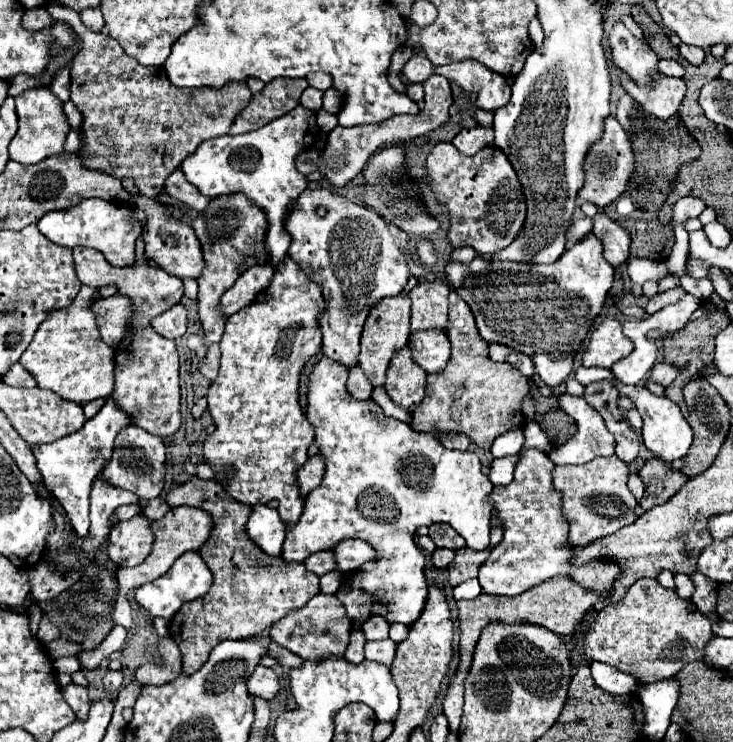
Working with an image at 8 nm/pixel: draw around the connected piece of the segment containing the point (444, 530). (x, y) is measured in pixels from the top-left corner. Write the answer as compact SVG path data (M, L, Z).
M432 524L430 526L430 538L434 540L434 544L438 548L458 550L458 548L464 548L466 546L464 538L450 524Z

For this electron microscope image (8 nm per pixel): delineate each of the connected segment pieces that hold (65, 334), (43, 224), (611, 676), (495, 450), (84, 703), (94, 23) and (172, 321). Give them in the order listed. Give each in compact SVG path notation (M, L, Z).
M82 286L70 308L54 310L36 330L34 340L20 358L20 364L34 376L40 388L52 390L76 404L106 398L114 386L114 350L100 338L94 312L90 310L96 292L96 288Z
M88 198L82 200L74 208L54 210L40 218L38 230L52 242L74 248L74 246L88 246L100 250L108 262L116 266L130 266L134 264L134 246L136 238L140 236L140 224L132 218L130 208L126 204L116 204L108 200Z
M592 662L590 670L592 670L594 684L600 690L606 690L608 694L624 696L624 694L632 694L638 688L638 682L630 678L630 674L622 674L620 670L614 670L602 662Z
M508 430L506 434L498 436L490 448L490 452L494 456L508 456L508 454L516 454L524 444L524 434L522 430Z
M68 684L62 688L64 700L70 704L70 708L76 712L78 718L86 718L88 708L90 708L90 700L88 700L88 690L84 686L78 684Z
M92 8L92 10L82 10L80 18L84 22L84 26L92 32L100 32L104 30L104 16L100 12L100 8Z
M182 302L174 304L170 310L162 312L160 316L156 316L152 320L152 326L154 330L164 336L164 338L170 338L170 340L176 340L180 338L184 332L186 332L186 326L188 326L188 312L186 312L186 306Z

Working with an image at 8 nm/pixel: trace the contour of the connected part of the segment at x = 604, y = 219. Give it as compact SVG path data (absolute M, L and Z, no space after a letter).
M596 214L592 218L592 232L602 242L602 256L612 264L618 266L628 260L628 248L630 248L630 236L628 232L608 218L606 214Z

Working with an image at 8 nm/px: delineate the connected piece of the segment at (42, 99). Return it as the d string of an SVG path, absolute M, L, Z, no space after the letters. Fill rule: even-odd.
M32 88L16 96L16 114L20 128L10 142L10 158L20 164L38 164L54 154L64 154L64 142L70 132L68 118L62 110L64 102L54 96L48 88Z

